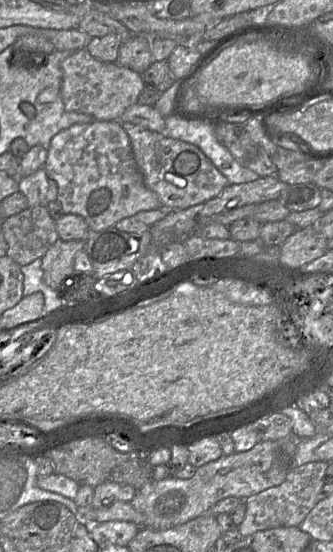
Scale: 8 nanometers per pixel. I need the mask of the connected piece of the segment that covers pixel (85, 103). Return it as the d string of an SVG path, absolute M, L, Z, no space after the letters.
M86 48L71 53L64 59L61 68L61 97L65 110L91 115L98 121L119 121L128 107L138 103L138 96L145 88L142 74L116 62L100 61Z

